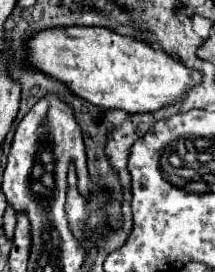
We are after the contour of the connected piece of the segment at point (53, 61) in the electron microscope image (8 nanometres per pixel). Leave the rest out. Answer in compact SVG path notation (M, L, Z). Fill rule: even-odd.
M71 25L63 29L41 29L27 41L29 67L67 85L77 97L125 113L151 113L165 103L185 97L191 85L199 83L199 71L187 69L181 61L167 57L161 49L151 49L143 41L117 35L105 27Z

